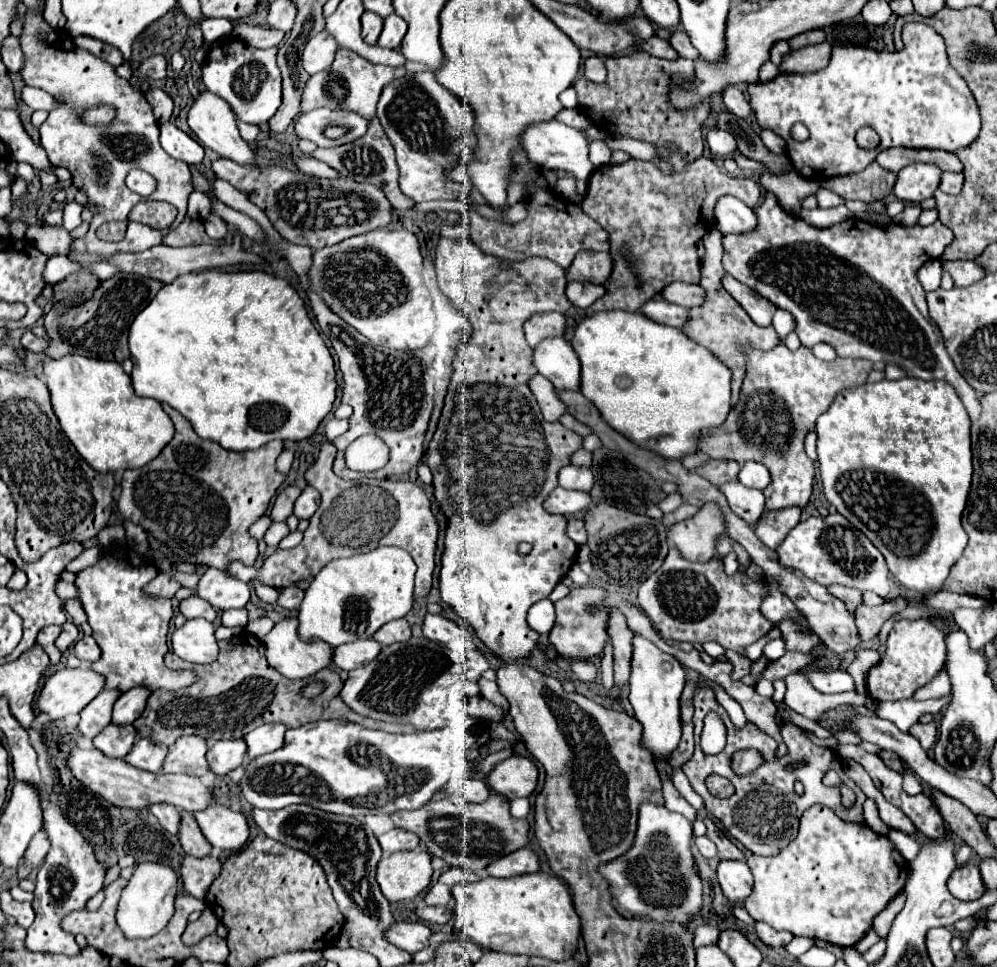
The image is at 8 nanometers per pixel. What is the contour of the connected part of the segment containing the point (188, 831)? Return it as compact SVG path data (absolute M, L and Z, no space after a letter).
M181 811L181 817L183 817L183 821L179 823L179 841L181 841L181 847L187 849L187 855L205 857L211 851L211 845L203 837L195 817L191 813L187 813L187 811Z

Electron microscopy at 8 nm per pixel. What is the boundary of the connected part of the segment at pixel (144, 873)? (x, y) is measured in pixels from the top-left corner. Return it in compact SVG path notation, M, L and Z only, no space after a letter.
M139 863L117 905L117 925L127 939L153 937L167 927L173 917L173 901L177 893L177 875L171 867L159 863Z

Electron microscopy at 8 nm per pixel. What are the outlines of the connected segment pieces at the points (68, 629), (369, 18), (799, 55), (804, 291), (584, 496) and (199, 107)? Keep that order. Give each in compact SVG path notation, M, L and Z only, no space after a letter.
M67 621L63 627L61 627L63 631L61 631L61 635L57 637L57 641L55 641L55 647L63 653L63 651L67 651L69 649L69 645L73 645L75 641L77 641L77 635L79 635L79 631L77 631L77 627L71 623L71 621Z
M365 11L361 17L361 23L363 23L363 41L369 45L375 45L383 29L383 19L371 11Z
M819 43L819 45L809 45L799 51L791 51L779 71L785 73L815 73L819 69L825 69L831 59L831 45L829 43Z
M765 193L763 197L763 203L757 207L757 219L759 219L759 227L755 233L745 233L745 235L724 235L722 238L722 245L724 255L722 257L722 264L729 273L733 275L737 281L745 283L747 287L755 289L761 297L769 299L773 305L777 305L779 309L785 309L789 313L793 313L795 317L795 331L801 339L801 343L805 347L813 347L817 343L827 343L831 345L835 351L837 351L837 357L851 357L851 359L869 359L869 361L883 361L883 363L891 363L891 365L897 365L901 367L907 377L919 377L919 379L943 379L947 383L951 383L959 395L959 399L963 401L963 405L967 407L969 411L969 417L971 421L977 421L981 417L981 403L979 403L979 397L975 393L975 389L961 377L961 373L955 369L951 357L947 355L945 351L945 345L943 345L943 339L941 339L941 333L937 329L937 325L931 321L929 323L929 315L927 315L927 303L925 303L925 293L923 293L923 287L919 285L919 279L917 279L917 271L919 267L925 263L925 261L931 261L931 259L939 259L943 249L953 241L953 233L947 225L943 225L941 221L935 221L927 227L921 227L921 225L911 225L911 227L905 227L905 225L899 225L899 223L891 223L891 225L877 225L877 223L871 223L871 221L861 221L861 219L845 219L837 225L831 225L827 229L819 229L819 227L813 227L809 225L805 219L797 217L797 215L791 215L787 211L783 211L775 199L773 193Z
M555 487L549 497L543 501L543 507L549 513L559 513L559 515L573 515L579 511L585 511L591 505L591 495L583 491L567 491L563 487Z
M201 91L193 105L189 107L189 113L187 113L187 121L189 121L189 127L191 131L197 135L199 143L203 147L209 147L213 149L219 157L227 157L231 161L237 161L241 165L255 165L255 155L251 151L251 147L239 137L239 131L237 131L237 123L235 123L235 115L231 111L231 107L227 105L227 101L219 99L219 95L211 93L211 91Z

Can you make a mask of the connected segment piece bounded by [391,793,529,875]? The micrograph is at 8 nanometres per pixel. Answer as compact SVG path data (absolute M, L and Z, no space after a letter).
M491 793L483 803L469 803L461 797L445 797L439 801L429 801L415 811L393 813L391 819L397 827L419 835L431 855L443 857L449 865L477 875L485 875L485 867L491 861L527 847L529 843L529 821L511 817L509 801L497 793Z

